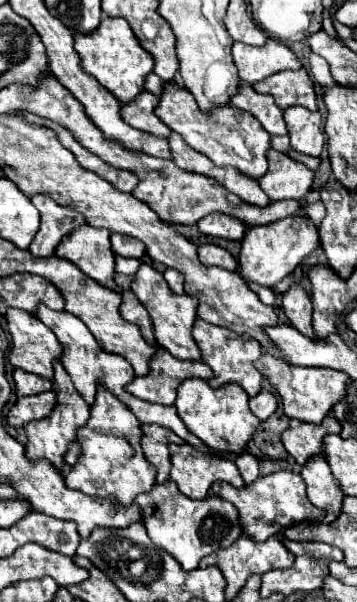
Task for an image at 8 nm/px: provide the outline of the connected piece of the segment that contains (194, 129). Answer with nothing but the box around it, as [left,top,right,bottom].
[155,82,271,180]

